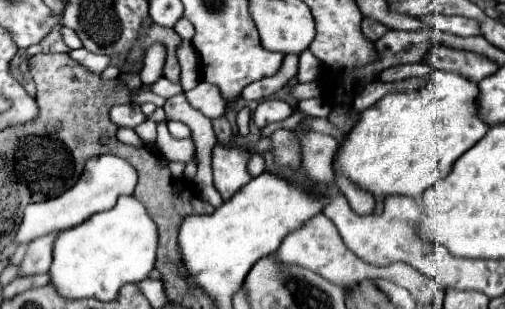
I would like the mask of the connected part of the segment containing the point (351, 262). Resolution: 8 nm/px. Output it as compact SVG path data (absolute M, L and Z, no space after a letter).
M316 215L302 229L292 231L282 241L278 251L274 253L274 259L278 263L282 263L282 265L306 267L306 269L322 275L330 283L342 287L344 291L352 291L366 277L382 277L382 273L384 273L380 267L368 265L360 257L354 257L354 253L350 253L350 249L346 249L342 237L338 237L338 231L334 229L334 223L328 217L324 217L324 215Z

